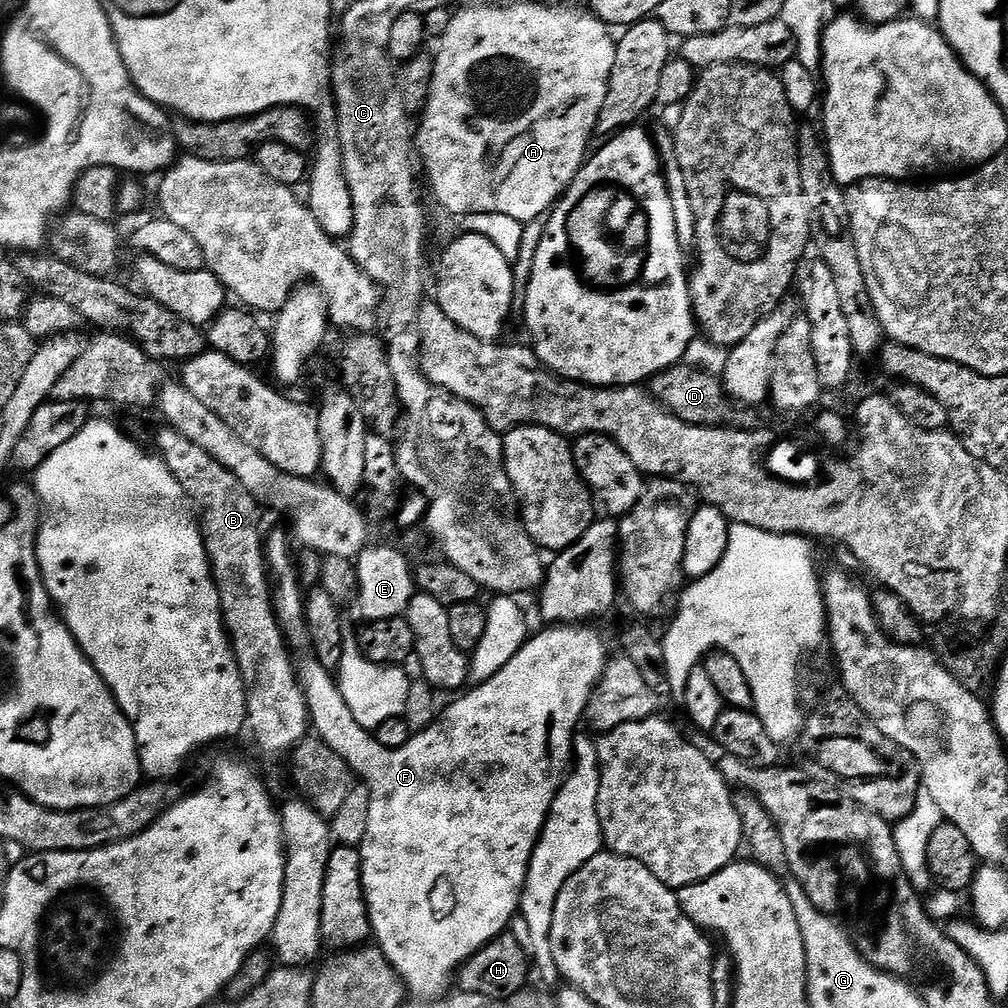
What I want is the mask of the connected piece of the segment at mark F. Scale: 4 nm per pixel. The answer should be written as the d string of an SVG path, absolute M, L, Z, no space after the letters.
M561 624L548 626L545 629L545 632L540 632L537 636L535 633L525 640L518 654L514 654L514 658L510 658L510 662L506 662L506 666L498 670L498 674L494 674L489 680L477 683L473 692L465 691L460 694L465 696L457 695L455 697L457 700L445 712L443 709L428 728L417 731L404 746L399 746L397 749L387 749L386 746L374 742L373 733L355 720L349 706L343 700L337 688L337 677L322 666L314 655L306 654L301 660L299 657L295 661L296 674L306 698L311 731L323 744L330 746L334 754L342 757L353 773L367 784L372 792L368 833L364 843L359 845L360 857L364 863L364 896L368 899L368 917L372 923L372 936L389 962L396 967L396 973L404 981L405 989L421 1001L443 997L453 987L454 977L460 965L465 964L475 952L482 950L482 946L489 944L496 936L505 935L509 931L508 923L514 918L517 919L520 896L524 892L524 883L528 877L532 855L540 840L544 823L552 813L552 805L557 803L559 796L556 795L560 792L564 771L567 768L569 771L574 760L574 741L578 735L576 727L585 719L592 690L602 678L604 668L608 665L610 659L608 644L596 626Z

